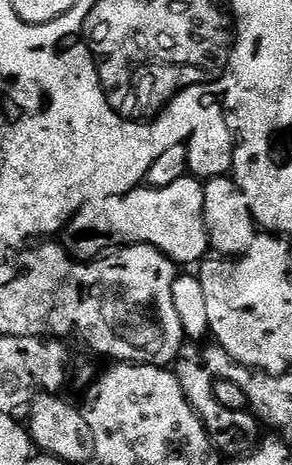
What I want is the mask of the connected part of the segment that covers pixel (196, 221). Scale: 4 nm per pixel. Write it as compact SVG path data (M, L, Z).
M185 176L162 188L141 186L132 190L128 200L120 202L116 199L110 204L116 204L116 212L110 216L108 226L74 228L80 234L92 234L90 238L82 240L61 237L61 245L65 246L71 257L90 260L111 248L130 245L154 246L181 265L196 264L207 257L210 245L206 224L205 185L197 177Z

